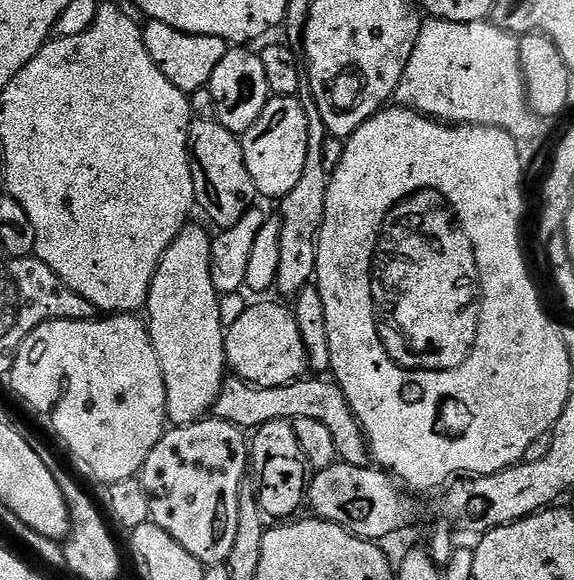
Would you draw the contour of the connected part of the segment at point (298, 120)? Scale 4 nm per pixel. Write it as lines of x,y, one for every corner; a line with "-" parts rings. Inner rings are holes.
272,96
262,110
258,122
254,122
254,126
250,126
250,130
242,136
246,170
250,170
250,178
261,197
283,198
290,193
290,190
294,190
298,178
302,177
302,170
305,169
308,141
306,110
302,110
299,99
295,96

